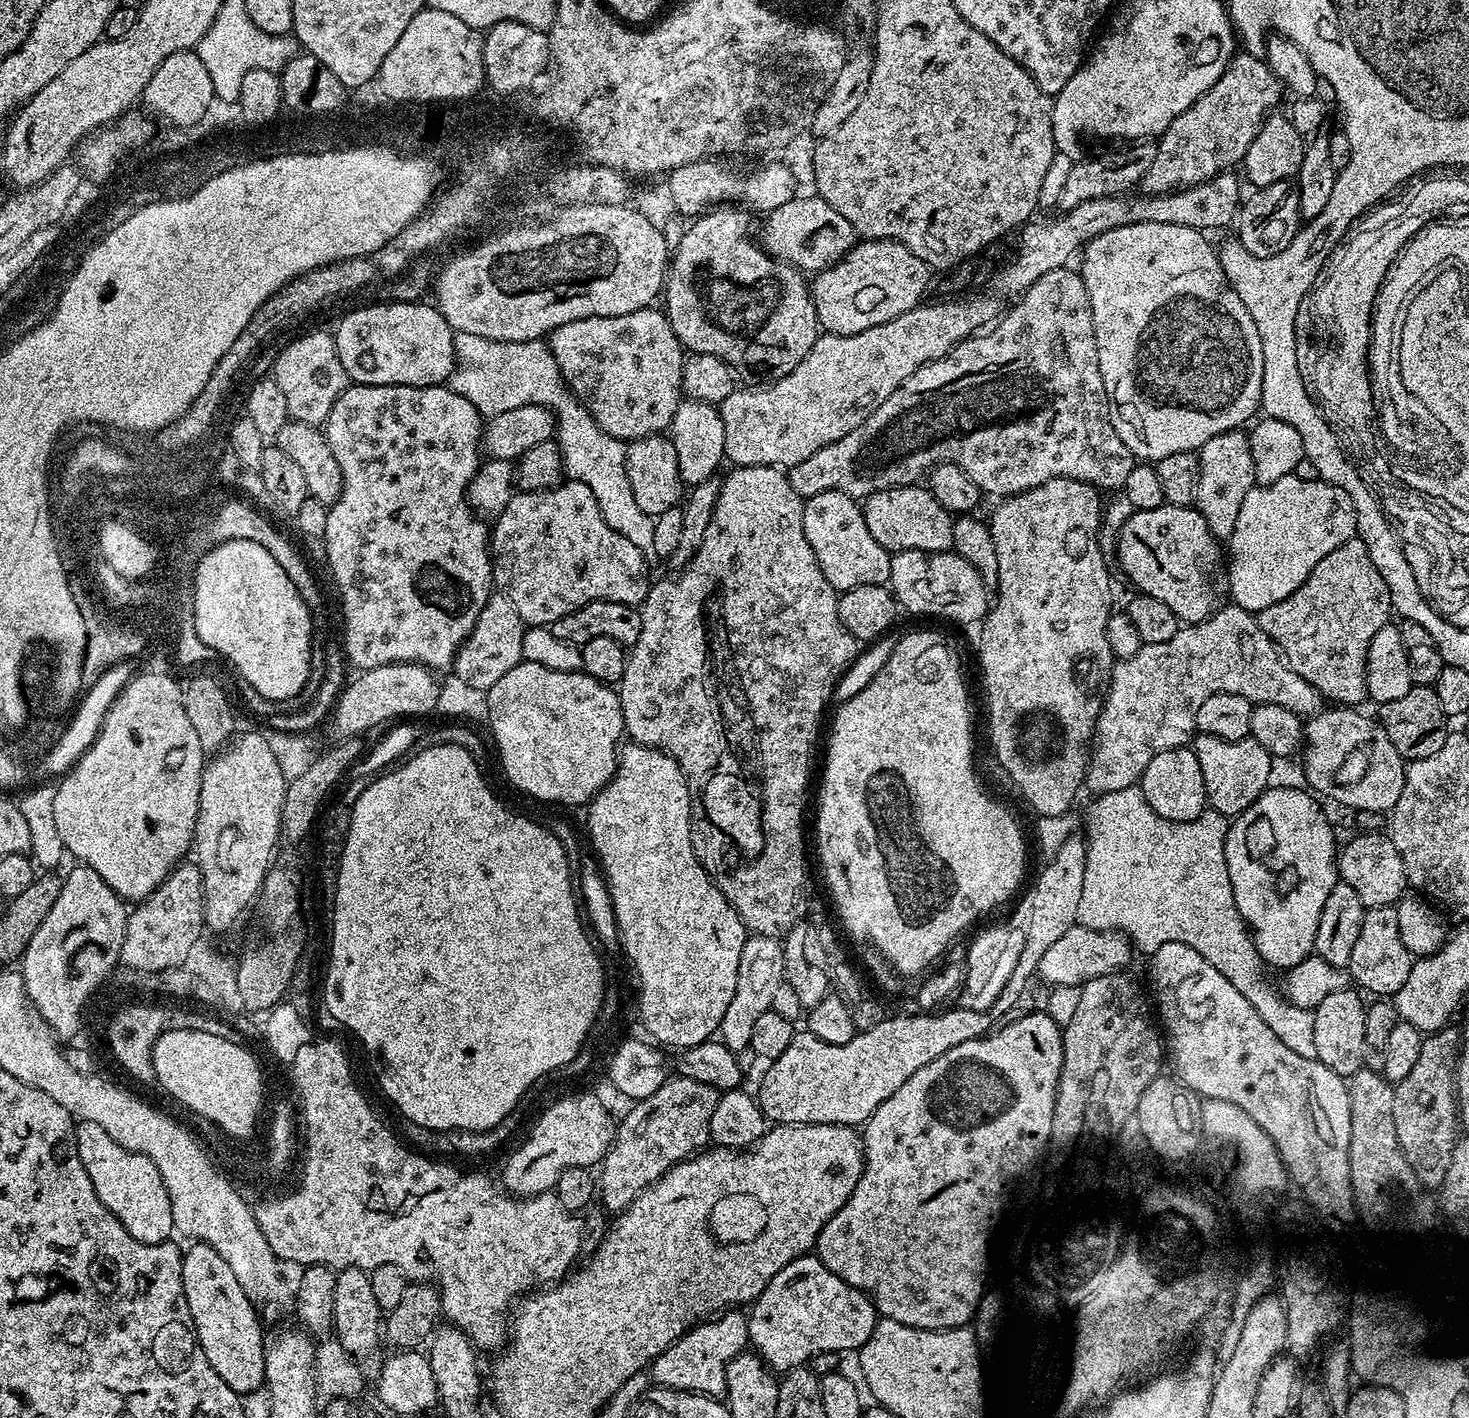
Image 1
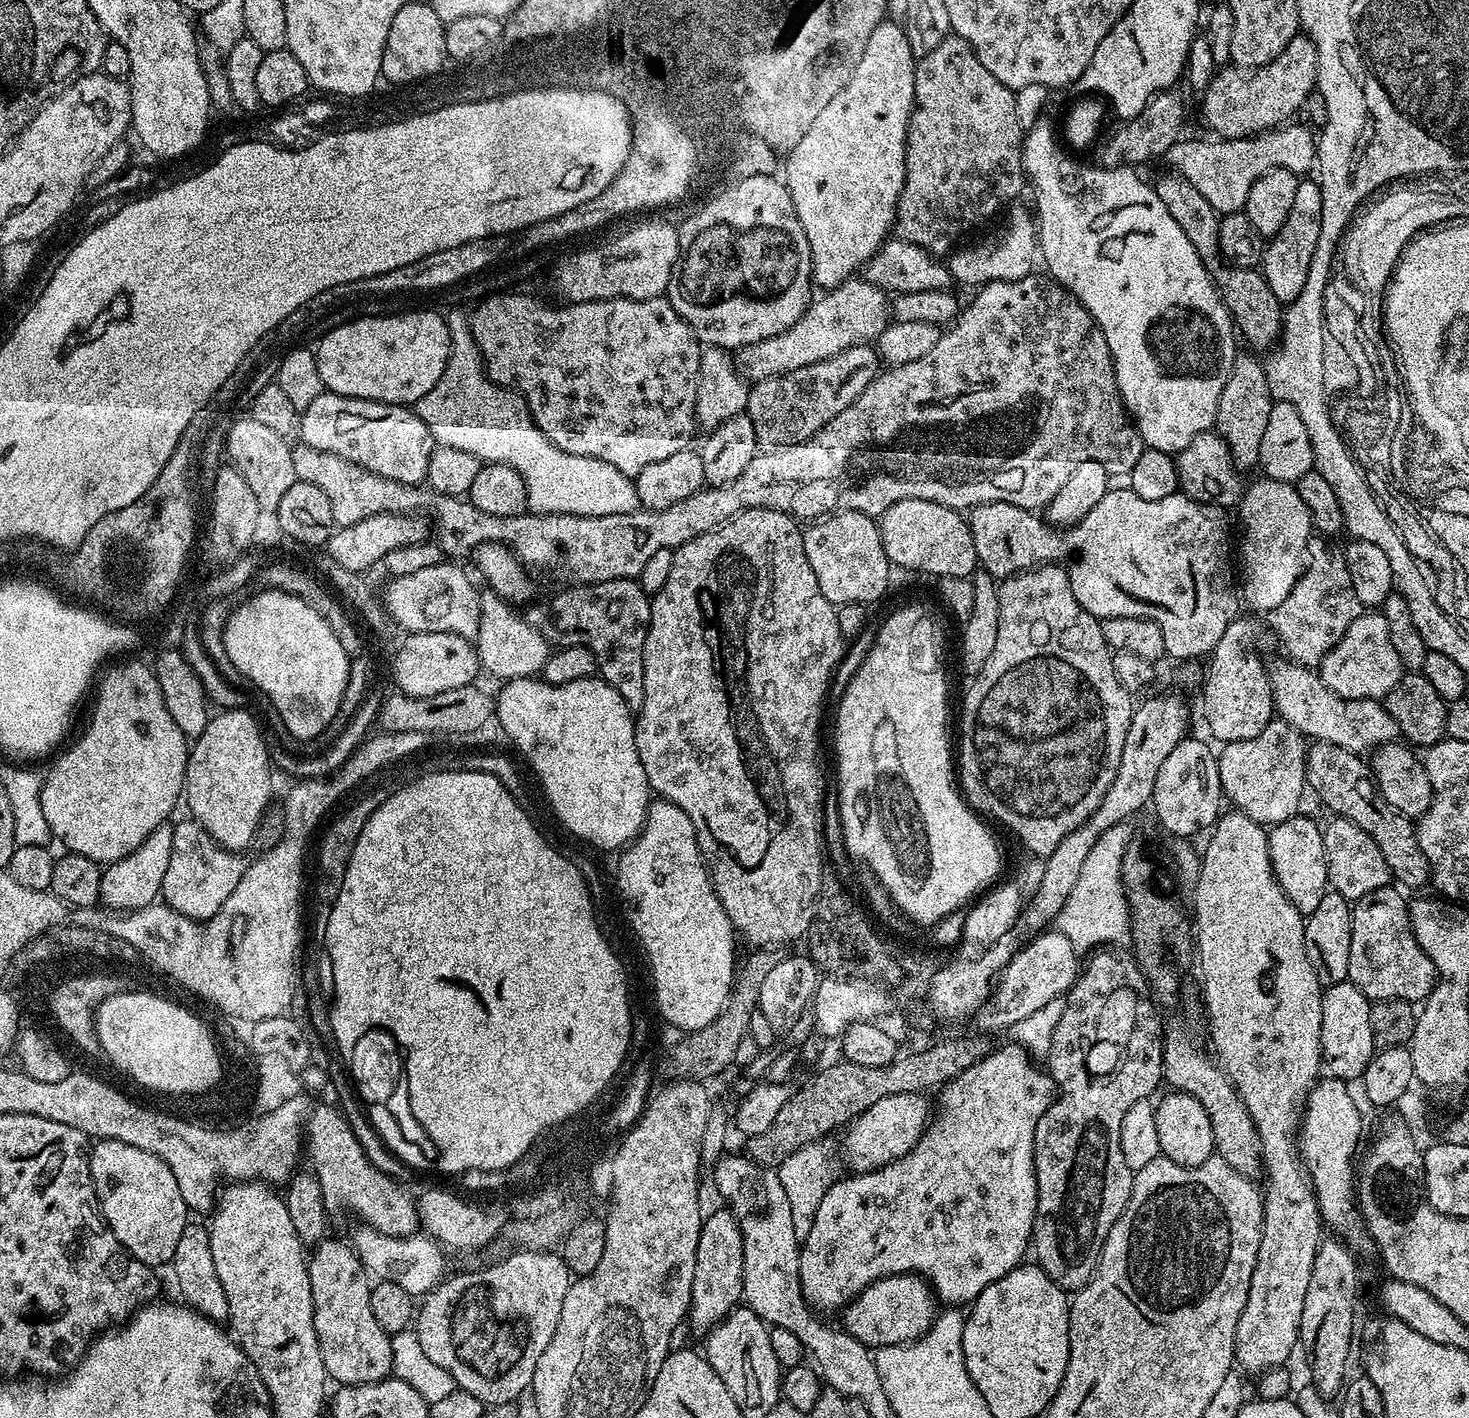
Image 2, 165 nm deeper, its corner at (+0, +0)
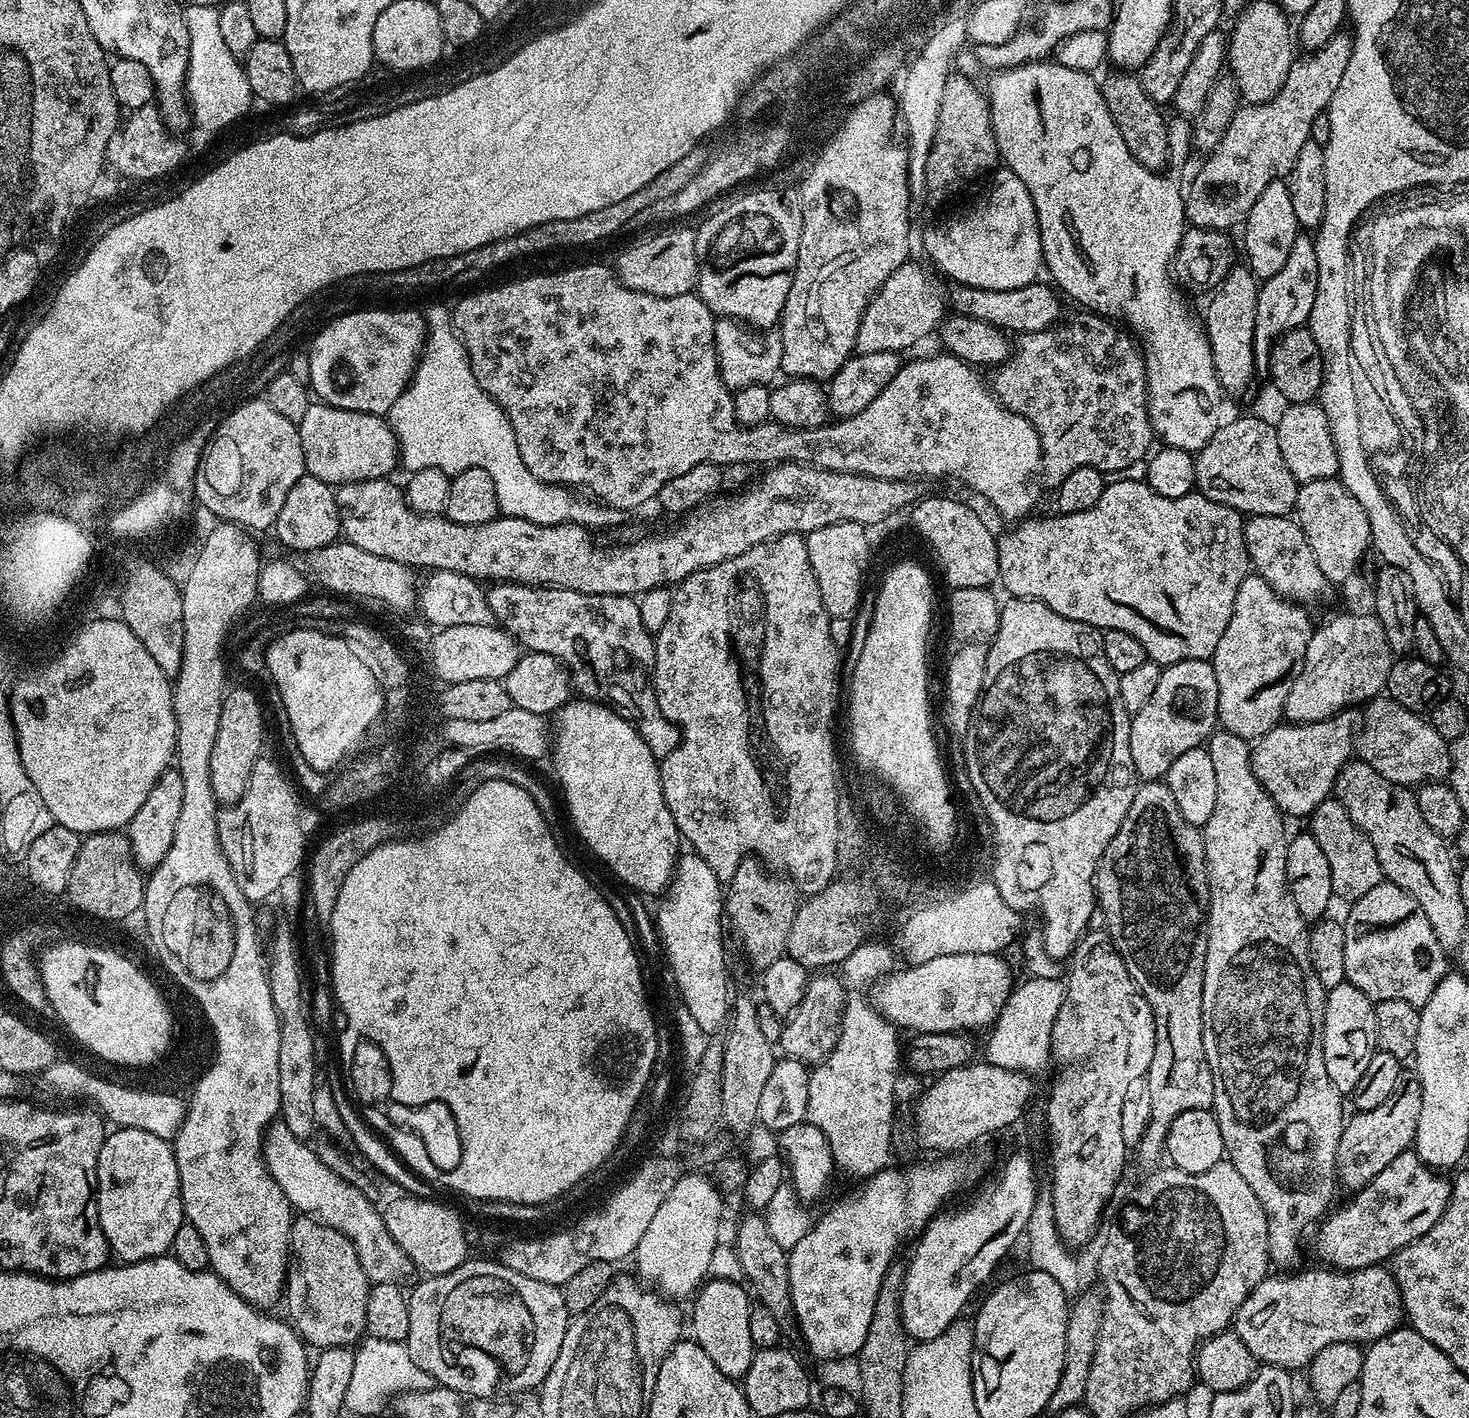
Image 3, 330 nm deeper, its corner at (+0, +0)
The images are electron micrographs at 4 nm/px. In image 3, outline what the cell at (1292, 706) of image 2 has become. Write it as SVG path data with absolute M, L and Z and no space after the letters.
M1391 698L1367 701L1358 733L1358 756L1374 766L1382 778L1405 786L1423 786L1429 782L1443 781L1452 770L1449 741L1444 740L1438 730L1434 730L1431 719L1419 712L1406 710L1406 706Z

